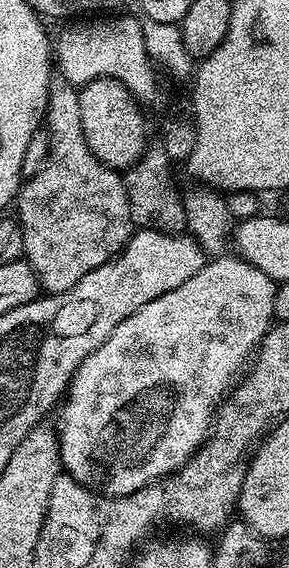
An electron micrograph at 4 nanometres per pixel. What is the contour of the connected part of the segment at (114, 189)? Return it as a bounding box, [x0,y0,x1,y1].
[16,82,132,293]

